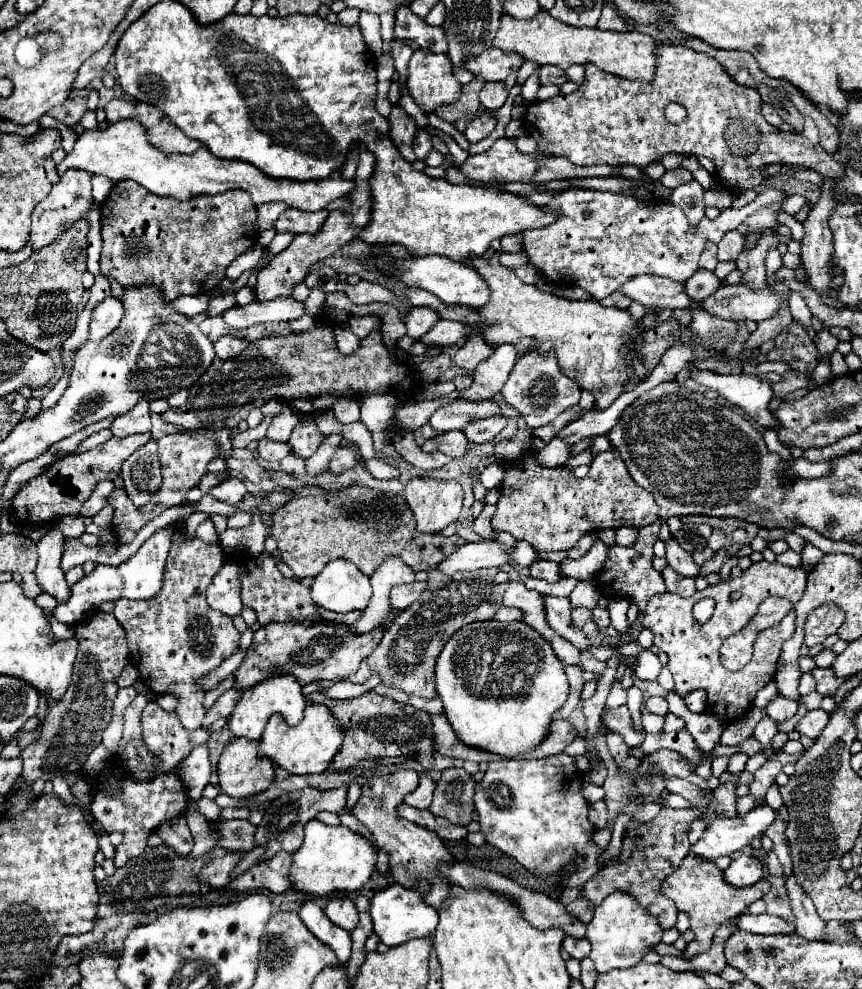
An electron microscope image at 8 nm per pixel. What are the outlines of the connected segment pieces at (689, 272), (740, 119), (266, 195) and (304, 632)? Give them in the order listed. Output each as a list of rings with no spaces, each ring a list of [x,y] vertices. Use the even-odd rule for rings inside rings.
[[[585,188],[561,190],[549,204],[547,210],[557,210],[559,216],[553,224],[541,230],[523,232],[523,250],[529,262],[543,272],[551,282],[567,282],[583,288],[593,300],[603,300],[631,280],[633,276],[653,274],[665,276],[677,282],[689,280],[699,270],[697,262],[707,242],[719,242],[725,232],[735,230],[749,214],[761,206],[779,202],[785,194],[775,188],[765,188],[759,196],[735,210],[723,210],[715,220],[703,218],[699,224],[689,224],[681,208],[671,202],[637,200],[633,194],[597,192]]]
[[[657,46],[659,54],[659,66],[655,72],[653,84],[649,82],[637,82],[637,80],[623,80],[617,78],[601,68],[595,68],[593,64],[585,64],[585,82],[579,86],[573,94],[557,94],[545,102],[535,102],[527,108],[525,114],[525,126],[527,132],[537,140],[537,152],[535,154],[521,154],[517,146],[501,138],[497,140],[487,152],[469,156],[465,164],[461,166],[461,172],[467,178],[489,182],[531,182],[535,170],[537,170],[537,154],[551,154],[551,156],[563,156],[569,158],[577,166],[591,166],[591,164],[611,164],[611,166],[647,166],[651,162],[661,160],[665,154],[681,154],[681,156],[705,156],[715,164],[715,176],[731,192],[749,190],[755,186],[765,184],[767,176],[761,172],[769,164],[797,164],[803,168],[811,168],[819,172],[821,176],[835,178],[841,176],[841,164],[827,154],[819,144],[811,144],[803,134],[793,132],[781,132],[779,128],[765,122],[761,116],[761,96],[755,88],[739,86],[731,80],[731,76],[723,70],[723,66],[707,56],[699,54],[685,46]],[[671,102],[679,102],[687,110],[687,118],[683,124],[669,124],[665,118],[665,106]]]
[[[125,118],[115,124],[109,124],[105,130],[85,130],[77,136],[75,148],[63,158],[61,164],[57,164],[59,176],[65,174],[65,170],[85,170],[89,174],[103,174],[111,178],[113,182],[119,180],[135,180],[137,184],[145,186],[149,192],[157,196],[169,196],[175,200],[189,200],[199,194],[215,196],[227,190],[245,190],[251,194],[255,206],[261,206],[265,202],[287,202],[291,208],[297,210],[323,210],[329,202],[347,196],[353,190],[353,180],[341,178],[339,172],[333,172],[329,178],[313,180],[313,182],[295,182],[295,180],[279,180],[269,178],[267,174],[261,174],[259,168],[255,168],[249,162],[235,162],[235,160],[223,160],[209,152],[209,148],[199,148],[195,154],[167,154],[153,144],[147,142],[145,128],[137,124],[137,120]]]
[[[289,622],[289,624],[267,624],[263,628],[259,628],[253,636],[253,644],[247,648],[245,658],[241,662],[241,666],[235,670],[235,684],[233,688],[239,692],[239,698],[243,694],[243,690],[253,688],[255,684],[273,678],[275,674],[291,674],[301,686],[311,684],[311,682],[319,682],[319,680],[343,680],[351,674],[355,674],[359,670],[359,664],[375,650],[375,646],[381,642],[383,638],[383,628],[375,628],[369,634],[363,636],[355,636],[351,634],[343,624],[313,624],[313,622]]]

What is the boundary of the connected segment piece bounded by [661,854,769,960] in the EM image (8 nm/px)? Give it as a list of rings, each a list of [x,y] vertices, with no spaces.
[[[689,854],[681,866],[665,880],[661,894],[665,894],[669,900],[675,902],[679,912],[687,912],[691,918],[691,930],[695,932],[695,942],[687,944],[685,948],[685,958],[693,958],[699,952],[709,950],[711,946],[711,938],[715,934],[715,930],[729,918],[735,918],[739,914],[743,914],[745,906],[753,904],[755,900],[763,898],[763,894],[769,890],[769,882],[761,880],[753,886],[747,888],[731,888],[725,880],[723,880],[723,872],[713,864],[713,862],[705,862],[695,858],[693,854]]]

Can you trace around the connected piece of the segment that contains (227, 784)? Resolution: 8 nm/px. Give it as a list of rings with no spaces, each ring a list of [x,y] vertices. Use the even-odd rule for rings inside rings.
[[[233,738],[217,764],[219,788],[223,794],[243,800],[269,790],[275,780],[273,764],[265,758],[257,758],[259,742],[245,738]]]

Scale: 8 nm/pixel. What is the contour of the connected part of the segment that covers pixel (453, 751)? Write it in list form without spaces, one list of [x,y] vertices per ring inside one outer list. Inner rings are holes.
[[[431,714],[433,720],[433,740],[435,740],[435,750],[443,756],[451,756],[451,758],[459,758],[459,760],[473,760],[473,762],[491,762],[491,760],[499,760],[499,756],[489,754],[489,752],[481,752],[477,748],[469,748],[465,746],[457,734],[453,732],[451,724],[447,722],[445,714]]]

